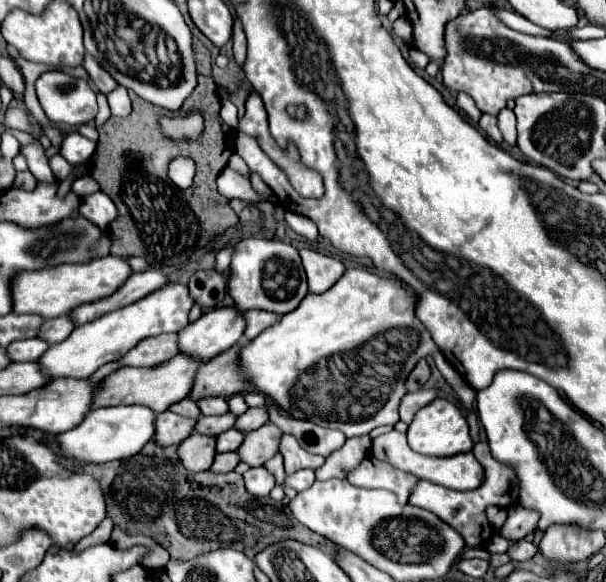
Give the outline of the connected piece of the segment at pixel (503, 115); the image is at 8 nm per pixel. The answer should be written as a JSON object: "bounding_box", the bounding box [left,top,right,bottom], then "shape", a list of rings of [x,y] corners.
{"bounding_box":[498,109,516,145],"shape":[[[502,109],[498,113],[498,129],[508,145],[516,145],[516,117],[510,109]]]}

